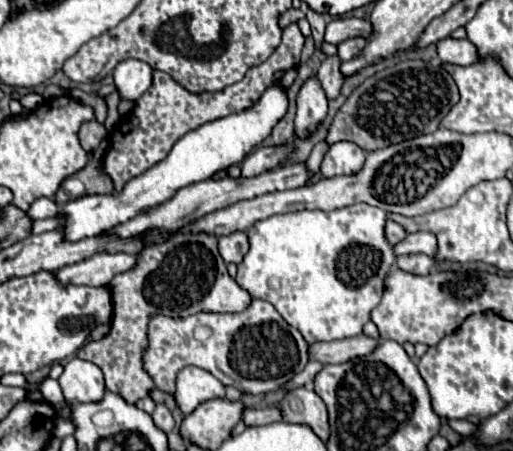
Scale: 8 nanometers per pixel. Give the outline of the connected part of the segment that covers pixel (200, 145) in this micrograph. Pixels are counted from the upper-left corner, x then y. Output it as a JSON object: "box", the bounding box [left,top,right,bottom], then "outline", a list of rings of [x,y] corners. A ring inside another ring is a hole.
{"box":[60,81,288,241],"outline":[[[280,81],[270,85],[266,93],[242,113],[232,113],[220,119],[214,119],[206,125],[200,125],[198,129],[186,133],[168,153],[168,157],[142,175],[134,177],[126,183],[126,187],[120,193],[110,195],[84,195],[78,199],[68,201],[60,213],[64,215],[64,235],[68,241],[80,241],[84,237],[94,237],[106,229],[112,229],[116,225],[122,225],[130,221],[132,217],[140,215],[142,211],[166,203],[174,193],[186,185],[210,179],[222,169],[228,169],[230,165],[240,163],[256,145],[260,145],[274,129],[274,125],[286,115],[288,111],[288,89]]]}

